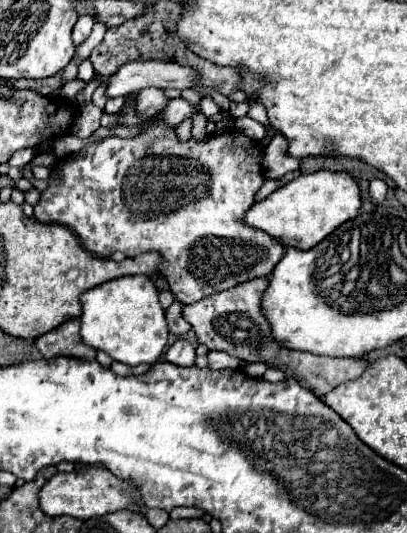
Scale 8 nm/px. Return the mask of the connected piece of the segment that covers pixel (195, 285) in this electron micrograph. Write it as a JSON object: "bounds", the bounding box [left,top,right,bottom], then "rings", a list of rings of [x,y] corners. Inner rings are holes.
{"bounds":[34,94,286,304],"rings":[[[134,94],[126,96],[118,116],[124,126],[142,126],[140,134],[134,138],[108,136],[96,144],[88,144],[78,154],[66,156],[62,160],[62,182],[50,184],[40,194],[34,206],[34,218],[42,224],[66,224],[80,236],[84,248],[102,258],[108,258],[116,250],[126,256],[138,256],[150,250],[160,252],[164,258],[162,274],[176,300],[182,304],[194,304],[214,292],[224,292],[242,282],[270,276],[284,256],[286,246],[244,222],[246,212],[256,202],[256,192],[266,182],[264,146],[232,128],[224,134],[182,142],[176,130],[160,116],[154,116],[152,124],[142,120],[138,114],[138,96]]]}

